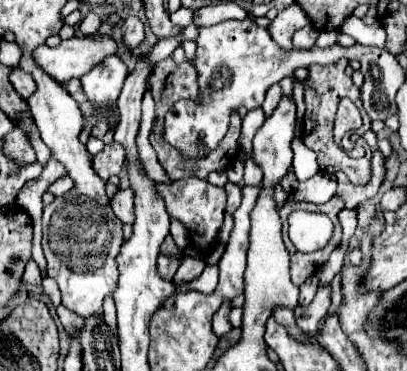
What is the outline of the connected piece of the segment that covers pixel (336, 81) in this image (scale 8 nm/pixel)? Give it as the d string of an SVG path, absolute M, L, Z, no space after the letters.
M343 59L341 63L333 63L333 65L311 65L309 67L309 77L305 83L305 105L307 105L307 113L305 113L305 121L303 121L303 143L313 149L317 153L317 163L321 167L321 171L329 173L329 175L335 175L337 171L343 171L349 181L353 185L365 185L365 181L371 179L371 169L369 169L369 159L371 159L371 149L369 145L365 143L365 139L361 139L361 145L365 147L367 155L361 157L361 159L353 159L349 157L335 141L333 141L333 121L335 121L335 113L337 113L337 105L343 97L349 97L351 101L355 101L355 105L361 109L361 115L363 115L363 131L361 135L369 129L371 125L371 119L367 117L363 105L361 105L361 99L359 99L359 89L353 85L351 77L347 77L345 73L345 67L347 67L347 61Z

